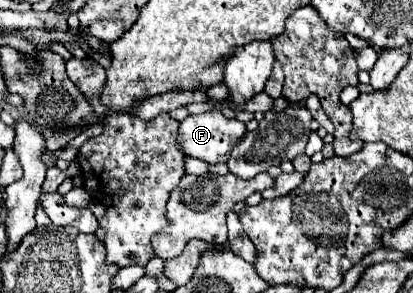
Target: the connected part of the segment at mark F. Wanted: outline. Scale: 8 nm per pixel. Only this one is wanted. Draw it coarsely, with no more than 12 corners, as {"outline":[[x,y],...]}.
{"outline":[[213,109],[181,121],[187,157],[227,163],[245,123]]}

